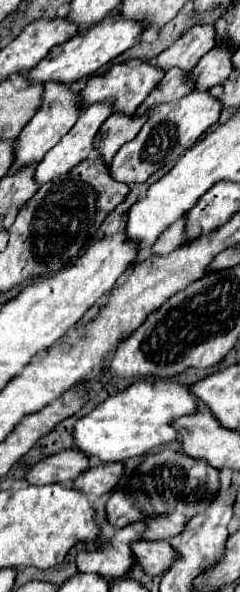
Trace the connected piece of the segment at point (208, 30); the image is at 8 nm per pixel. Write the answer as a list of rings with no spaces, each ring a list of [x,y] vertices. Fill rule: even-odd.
[[[195,24],[187,34],[183,34],[171,48],[161,52],[157,56],[157,68],[161,72],[167,72],[169,68],[179,68],[183,72],[189,72],[195,68],[201,56],[213,48],[213,26],[201,26]]]

